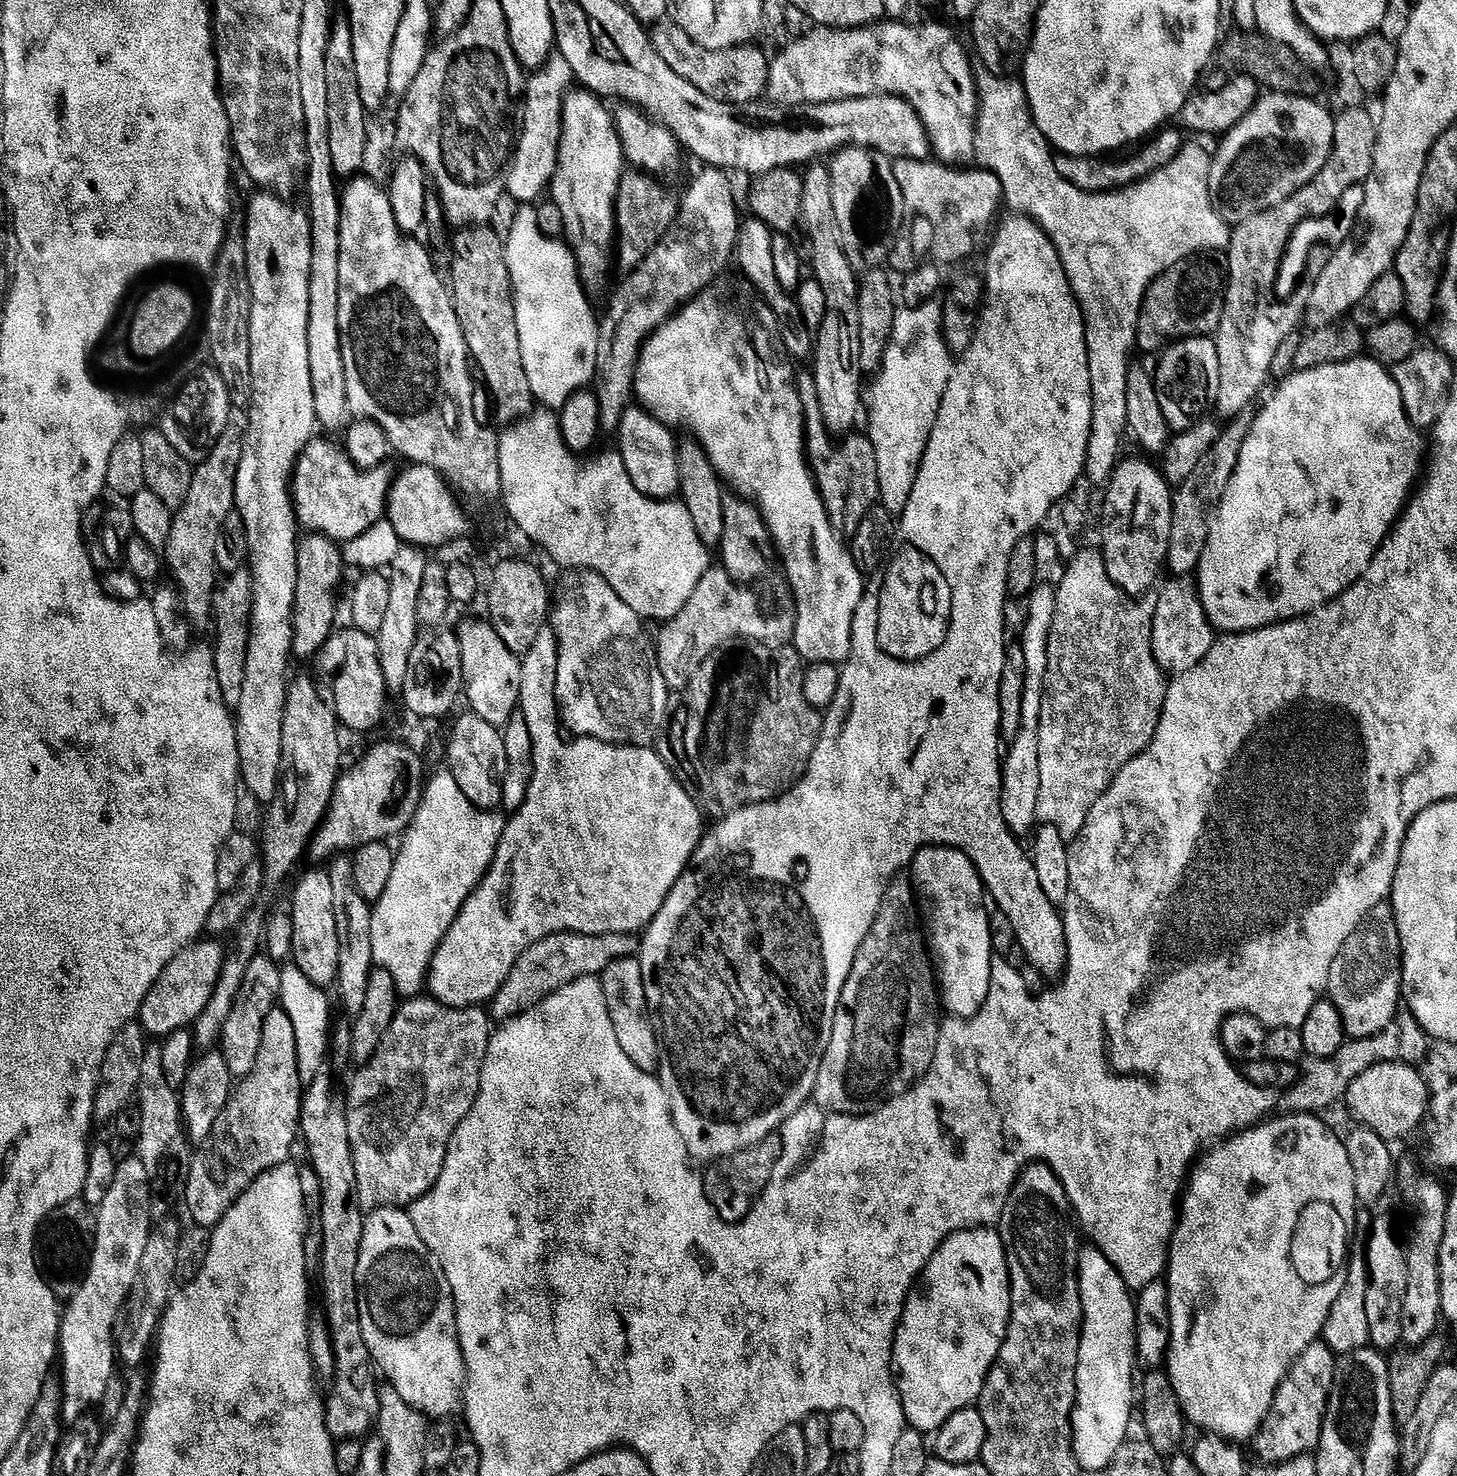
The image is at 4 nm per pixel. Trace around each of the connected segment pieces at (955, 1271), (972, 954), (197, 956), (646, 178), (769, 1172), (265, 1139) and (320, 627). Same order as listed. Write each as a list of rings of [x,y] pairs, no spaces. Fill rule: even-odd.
[[[995,1227],[968,1228],[964,1232],[955,1232],[950,1238],[942,1242],[940,1249],[930,1258],[930,1262],[920,1273],[920,1279],[912,1285],[911,1292],[904,1300],[904,1309],[900,1315],[900,1325],[896,1327],[896,1340],[892,1344],[892,1366],[896,1390],[900,1393],[900,1404],[904,1408],[904,1419],[913,1429],[921,1434],[935,1433],[941,1428],[955,1412],[975,1405],[980,1398],[980,1392],[984,1389],[984,1383],[988,1377],[988,1371],[995,1364],[1002,1342],[1006,1338],[1008,1319],[1010,1318],[1010,1278],[1008,1277],[1008,1263],[1006,1262],[1006,1250]]]
[[[934,844],[927,848],[921,848],[920,851],[917,852],[916,857],[912,859],[910,875],[912,877],[912,890],[916,893],[918,912],[922,917],[922,928],[926,933],[926,947],[934,965],[934,975],[938,985],[939,1003],[942,1005],[943,1011],[947,1013],[949,1017],[969,1020],[971,1016],[978,1014],[982,1010],[982,1006],[986,1002],[986,994],[990,994],[990,974],[992,973],[992,961],[994,959],[990,924],[988,922],[990,912],[988,908],[984,909],[984,900],[986,904],[984,884],[980,881],[980,875],[974,866],[974,862],[970,862],[970,858],[966,858],[966,854],[962,854],[957,848],[946,848],[942,844]]]
[[[204,938],[199,942],[193,942],[187,948],[182,949],[177,956],[162,970],[158,982],[146,994],[146,998],[140,1007],[138,1023],[149,1037],[163,1038],[171,1032],[178,1032],[195,1025],[196,1019],[206,1008],[206,1002],[214,994],[214,986],[220,977],[220,971],[226,959],[226,948],[216,938]]]
[[[632,170],[620,181],[620,194],[616,198],[616,230],[618,233],[618,264],[624,270],[639,268],[640,263],[648,257],[650,250],[662,242],[676,220],[678,207],[675,199],[668,197],[659,179],[653,178],[639,170]]]
[[[773,1134],[746,1150],[711,1161],[705,1167],[708,1169],[703,1169],[704,1193],[710,1206],[714,1206],[716,1214],[723,1218],[725,1224],[737,1224],[746,1218],[746,1214],[750,1214],[753,1204],[766,1190],[774,1174],[774,1166],[780,1164],[783,1145],[779,1135]]]
[[[277,1006],[270,1010],[270,1014],[266,1014],[266,1026],[262,1026],[262,1046],[258,1046],[258,1062],[254,1062],[254,1070],[250,1070],[250,1074],[243,1077],[239,1081],[238,1087],[233,1091],[229,1098],[228,1105],[222,1109],[221,1116],[214,1122],[213,1129],[210,1130],[209,1136],[205,1141],[198,1144],[192,1157],[192,1165],[189,1168],[189,1176],[185,1182],[182,1204],[188,1207],[188,1212],[192,1215],[191,1223],[193,1225],[213,1229],[218,1222],[222,1222],[222,1218],[230,1210],[230,1206],[234,1206],[234,1202],[242,1195],[245,1190],[252,1185],[253,1182],[262,1175],[266,1170],[277,1168],[279,1164],[289,1163],[292,1147],[295,1146],[296,1140],[298,1144],[298,1133],[300,1131],[300,1102],[302,1099],[302,1085],[300,1083],[300,1075],[298,1074],[298,1048],[294,1042],[294,1026],[290,1023],[290,1014],[286,1014],[283,1008]]]
[[[305,535],[297,547],[298,590],[296,591],[296,614],[292,654],[297,661],[307,656],[315,657],[324,643],[332,637],[336,620],[336,587],[344,576],[346,561],[341,545],[329,536]]]

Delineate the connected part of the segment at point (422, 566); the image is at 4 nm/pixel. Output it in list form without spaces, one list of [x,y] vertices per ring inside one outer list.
[[[401,546],[387,573],[390,582],[390,607],[382,621],[382,630],[375,637],[380,651],[380,669],[389,689],[403,689],[406,674],[410,670],[410,654],[414,654],[416,637],[422,631],[418,622],[418,594],[422,594],[422,577],[426,575],[426,566],[430,563],[429,557],[424,556],[427,555],[419,548]]]

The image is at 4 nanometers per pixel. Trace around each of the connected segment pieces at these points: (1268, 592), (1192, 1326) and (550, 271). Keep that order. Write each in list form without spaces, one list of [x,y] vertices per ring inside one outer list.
[[[1361,358],[1358,360],[1351,360],[1348,364],[1318,366],[1314,370],[1306,370],[1305,372],[1293,371],[1292,375],[1289,376],[1287,380],[1283,381],[1277,388],[1280,389],[1269,398],[1268,405],[1266,405],[1260,413],[1258,411],[1255,413],[1250,430],[1246,434],[1246,442],[1242,442],[1242,454],[1238,454],[1238,466],[1230,478],[1230,486],[1226,486],[1226,490],[1222,494],[1219,504],[1217,504],[1214,509],[1214,519],[1211,521],[1208,530],[1206,550],[1200,559],[1200,567],[1198,569],[1200,601],[1204,607],[1204,613],[1208,615],[1208,621],[1212,623],[1213,629],[1219,630],[1224,634],[1252,632],[1255,628],[1269,628],[1271,624],[1283,624],[1285,620],[1292,620],[1295,616],[1304,616],[1306,613],[1322,607],[1323,604],[1330,603],[1330,601],[1335,600],[1337,596],[1341,596],[1341,594],[1352,584],[1356,584],[1360,575],[1362,575],[1370,566],[1370,562],[1375,558],[1376,552],[1384,545],[1384,539],[1388,537],[1388,533],[1395,528],[1401,512],[1404,511],[1410,497],[1413,495],[1414,489],[1417,487],[1418,481],[1421,479],[1422,469],[1426,464],[1426,440],[1424,444],[1423,438],[1420,437],[1423,436],[1421,429],[1413,428],[1410,418],[1402,406],[1402,394],[1398,394],[1398,386],[1394,382],[1391,371],[1389,371],[1385,365],[1379,364],[1376,360],[1371,358]]]
[[[1280,1114],[1280,1117],[1278,1117],[1277,1120],[1270,1119],[1271,1118],[1265,1119],[1263,1122],[1257,1123],[1251,1128],[1237,1131],[1235,1134],[1227,1137],[1223,1142],[1209,1147],[1207,1151],[1195,1161],[1194,1167],[1191,1169],[1190,1175],[1186,1181],[1186,1187],[1183,1189],[1182,1199],[1178,1204],[1176,1230],[1172,1233],[1168,1250],[1168,1266],[1166,1269],[1168,1309],[1170,1310],[1170,1346],[1168,1347],[1168,1358],[1166,1361],[1168,1381],[1172,1384],[1172,1393],[1175,1394],[1176,1401],[1180,1403],[1180,1409],[1184,1411],[1185,1421],[1187,1421],[1191,1427],[1193,1424],[1194,1427],[1201,1428],[1199,1430],[1201,1433],[1210,1436],[1218,1436],[1221,1440],[1229,1442],[1241,1442],[1240,1440],[1246,1439],[1249,1441],[1255,1435],[1260,1424],[1263,1423],[1264,1416],[1267,1415],[1267,1408],[1271,1404],[1277,1386],[1284,1380],[1284,1375],[1288,1373],[1292,1363],[1297,1360],[1298,1357],[1311,1346],[1311,1344],[1315,1344],[1321,1339],[1324,1323],[1328,1320],[1328,1315],[1334,1306],[1334,1302],[1340,1297],[1342,1290],[1344,1289],[1344,1282],[1346,1279],[1344,1263],[1348,1260],[1348,1223],[1351,1222],[1352,1215],[1355,1214],[1356,1207],[1358,1207],[1356,1191],[1354,1190],[1354,1170],[1350,1170],[1350,1154],[1346,1150],[1344,1140],[1341,1139],[1341,1137],[1336,1137],[1335,1134],[1320,1121],[1321,1117],[1316,1114]]]
[[[520,206],[516,209],[516,217],[512,220],[512,225],[506,231],[504,249],[506,250],[506,266],[510,270],[512,279],[512,294],[516,301],[516,321],[518,322],[518,342],[522,346],[522,366],[526,370],[526,382],[530,382],[533,401],[537,405],[543,406],[548,410],[559,410],[564,407],[576,392],[583,392],[595,381],[596,363],[598,362],[598,338],[600,337],[600,324],[598,316],[592,313],[592,304],[588,301],[589,293],[586,291],[581,279],[580,270],[576,266],[576,255],[573,254],[571,247],[563,239],[551,240],[546,233],[540,229],[540,216],[535,212],[535,207]]]

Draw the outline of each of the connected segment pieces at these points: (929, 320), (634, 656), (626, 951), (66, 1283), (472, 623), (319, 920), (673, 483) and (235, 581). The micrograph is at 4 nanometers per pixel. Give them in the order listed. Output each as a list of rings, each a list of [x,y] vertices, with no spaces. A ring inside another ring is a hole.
[[[939,299],[926,302],[917,308],[901,307],[894,318],[894,328],[890,334],[884,360],[874,376],[877,382],[872,388],[870,410],[868,412],[867,409],[866,412],[866,420],[868,416],[866,435],[874,446],[874,458],[878,458],[879,507],[893,514],[904,512],[906,502],[910,502],[910,490],[914,490],[914,478],[918,478],[926,442],[930,442],[930,430],[934,430],[940,403],[952,377],[954,356],[948,351],[948,344],[944,341],[943,309],[943,303]]]
[[[572,570],[554,592],[554,611],[550,627],[558,642],[558,674],[556,675],[556,702],[563,727],[573,737],[589,736],[611,744],[631,744],[634,748],[655,745],[664,719],[668,716],[670,689],[662,678],[656,661],[653,641],[644,633],[645,621],[597,572]]]
[[[559,932],[542,938],[534,942],[534,946],[526,949],[522,958],[518,958],[518,962],[514,962],[514,970],[510,970],[510,978],[506,978],[498,994],[490,1001],[491,1019],[496,1022],[513,1020],[562,986],[587,976],[599,977],[606,970],[606,966],[627,956],[636,956],[637,952],[638,940],[632,934],[591,936],[577,932]]]
[[[77,1198],[55,1208],[36,1232],[36,1265],[44,1284],[56,1295],[57,1301],[67,1302],[80,1289],[88,1273],[92,1247],[96,1237],[96,1218],[84,1198]]]
[[[468,620],[458,628],[463,695],[468,696],[470,711],[478,718],[490,722],[495,728],[503,729],[519,707],[521,694],[521,659],[512,652],[498,636],[495,628],[487,621]]]
[[[320,866],[308,872],[296,884],[292,892],[292,908],[290,907],[292,925],[294,926],[294,942],[292,943],[291,963],[310,982],[322,989],[335,985],[338,974],[338,922],[334,914],[334,886],[330,882],[330,874]]]
[[[629,406],[620,419],[618,451],[622,462],[626,462],[626,474],[630,474],[630,482],[643,496],[651,500],[667,500],[675,497],[680,490],[680,475],[676,453],[678,440],[675,440],[673,429],[658,422],[639,406]]]
[[[247,567],[231,573],[228,580],[219,585],[214,601],[214,625],[216,624],[216,653],[211,663],[216,670],[220,700],[229,710],[236,709],[242,698],[242,682],[246,682],[246,654],[248,653],[248,629],[252,618],[252,574]]]

